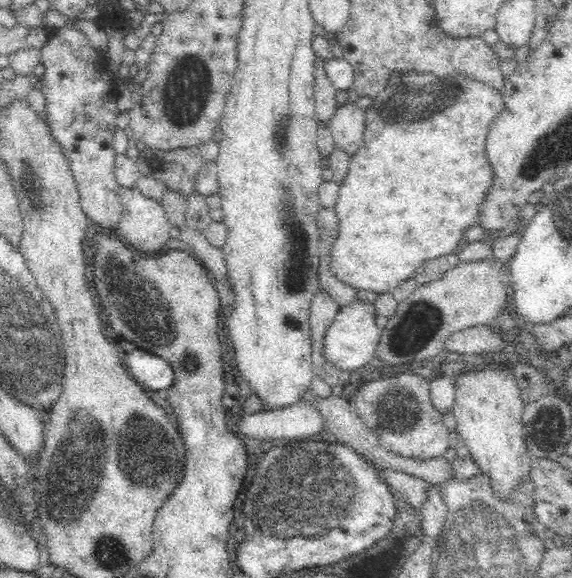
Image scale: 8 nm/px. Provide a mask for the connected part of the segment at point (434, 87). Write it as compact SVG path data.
M460 70L453 71L452 74L414 72L412 78L408 78L408 82L395 83L392 94L376 94L371 99L372 105L364 110L363 145L349 157L349 169L346 178L340 184L340 198L335 207L340 219L340 236L331 247L331 253L332 268L338 278L349 282L356 290L362 288L382 293L415 276L417 268L424 261L454 253L459 248L458 245L464 242L464 232L482 221L484 202L488 202L488 198L491 197L491 190L497 179L495 167L487 155L487 138L491 132L491 124L504 108L505 100L500 88L492 86L490 82L484 82L483 79L460 73Z

